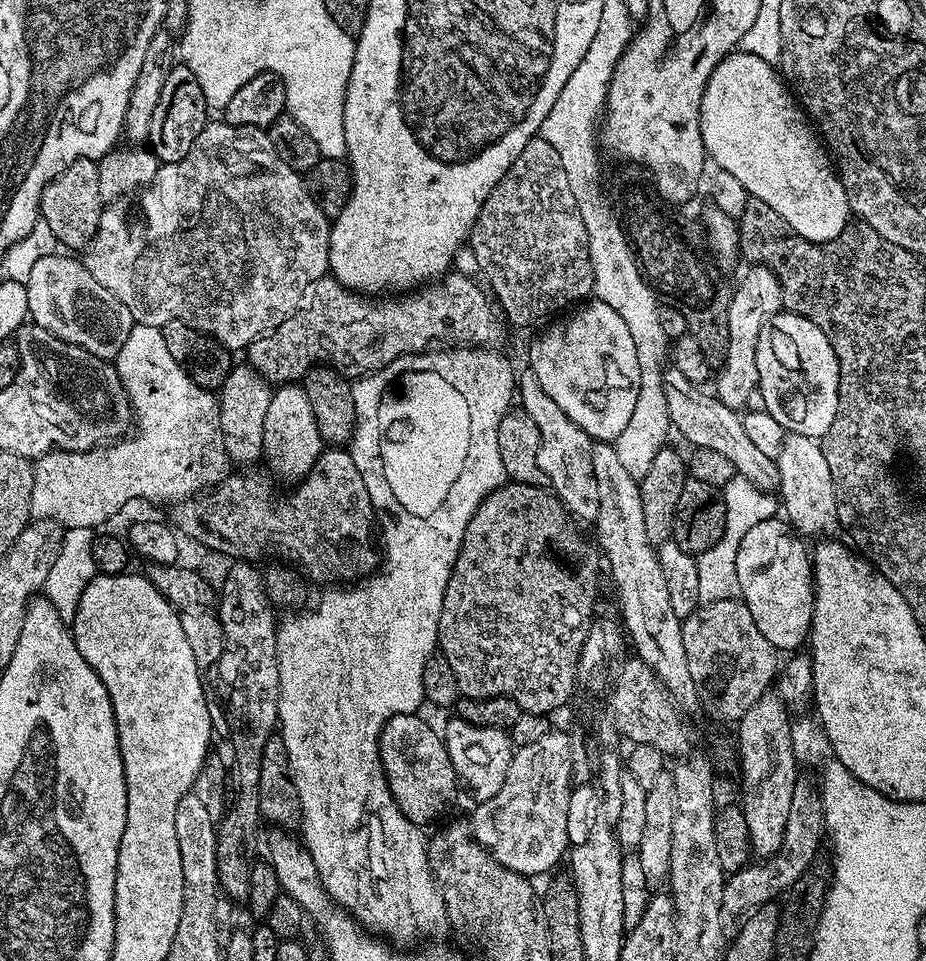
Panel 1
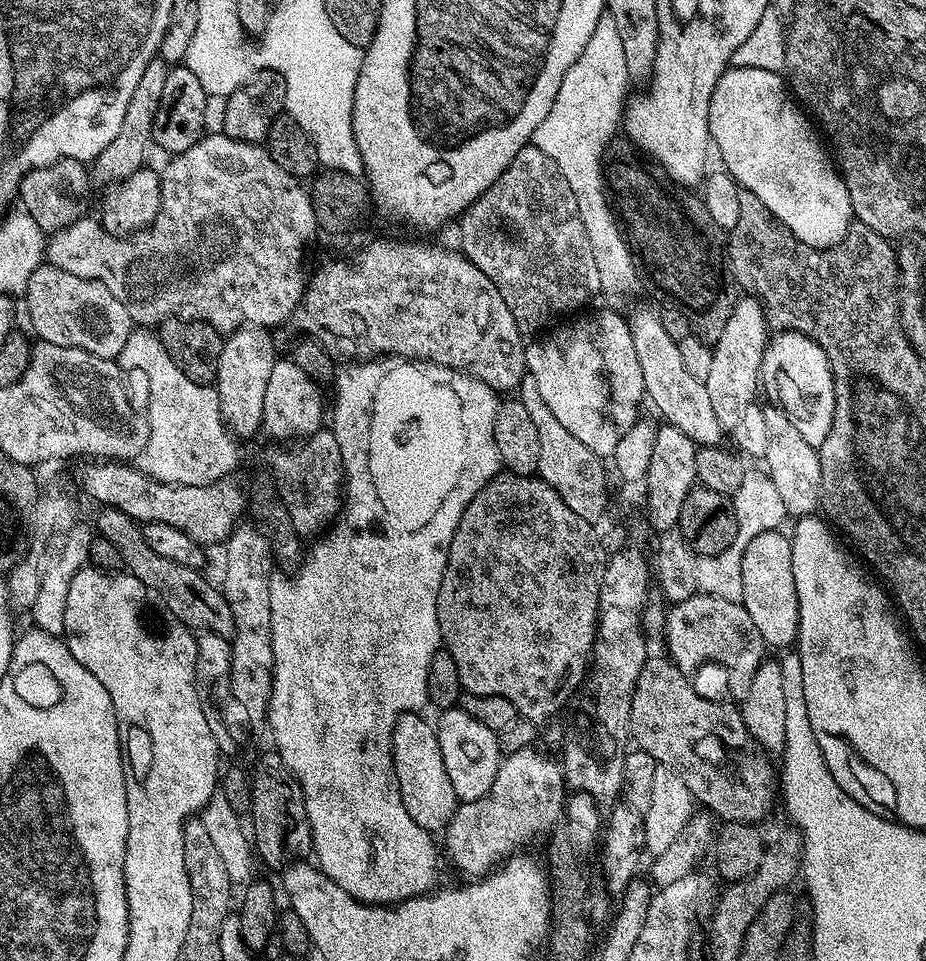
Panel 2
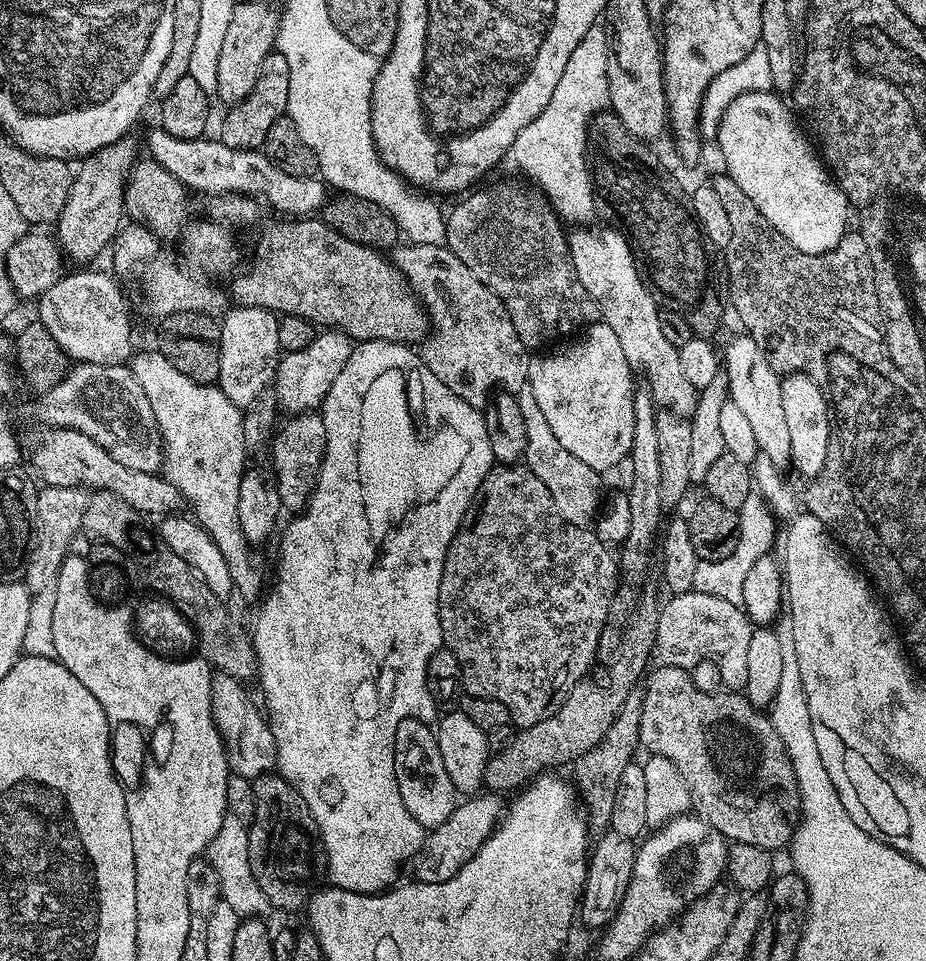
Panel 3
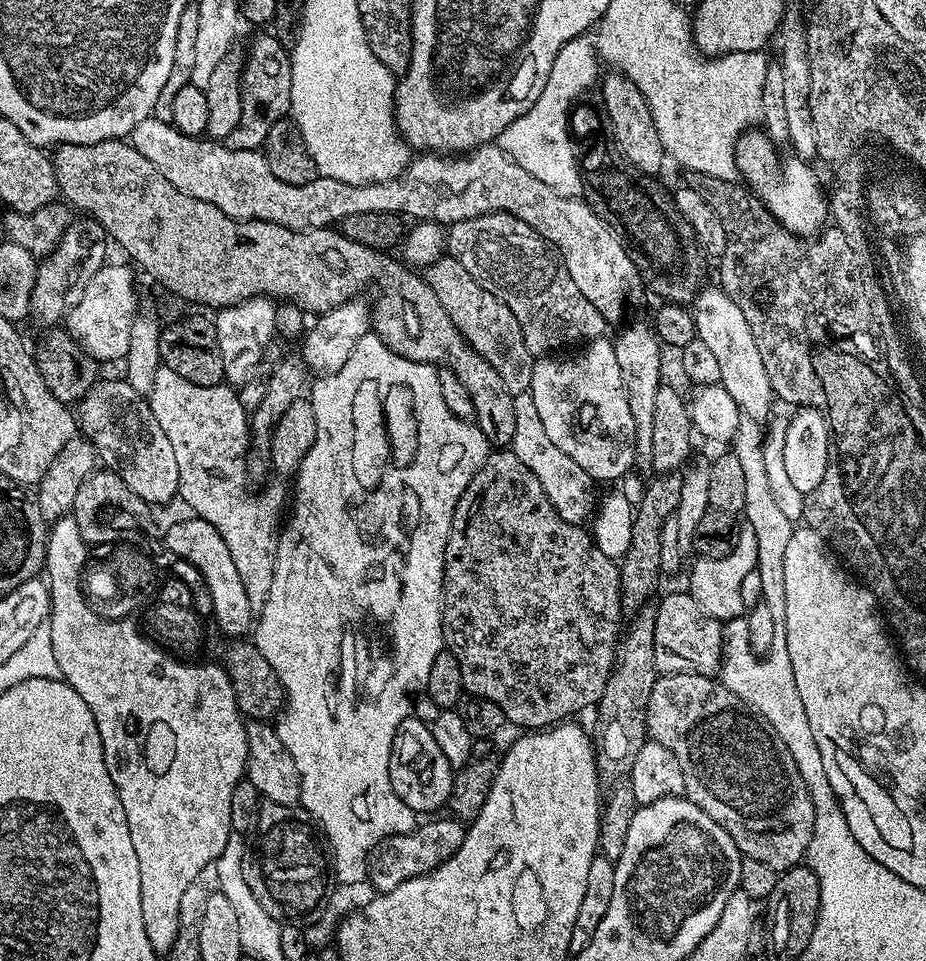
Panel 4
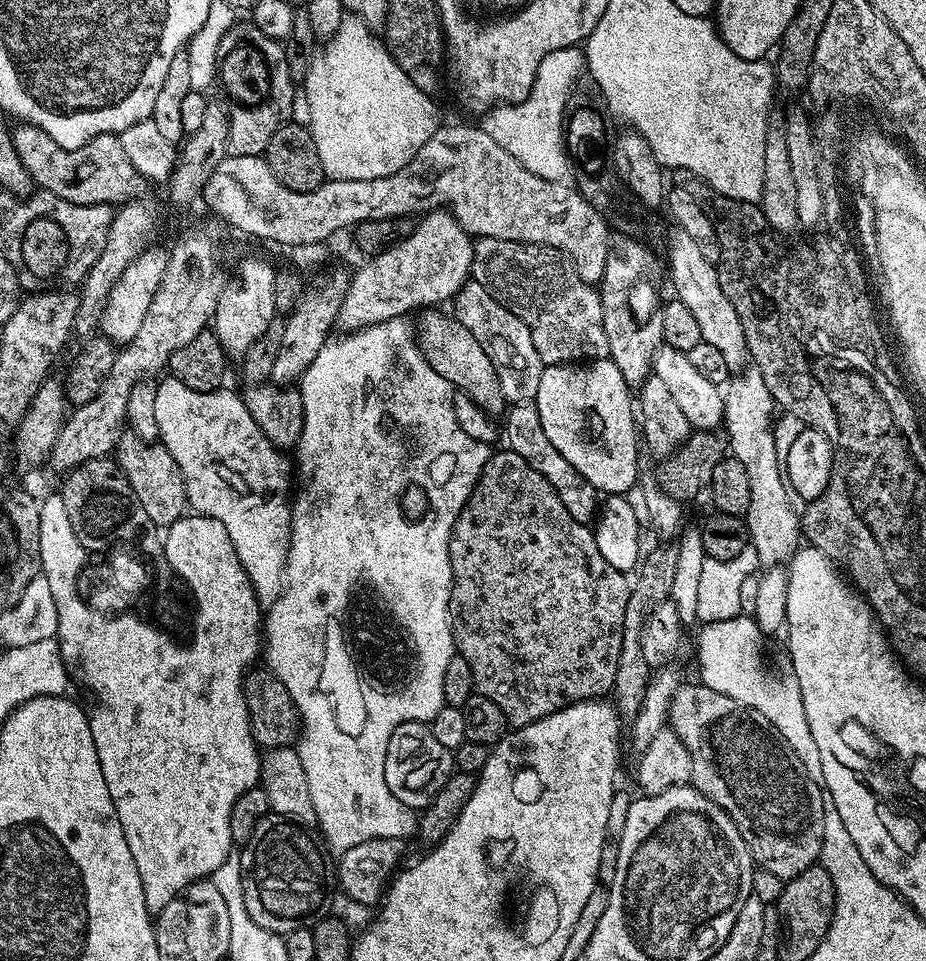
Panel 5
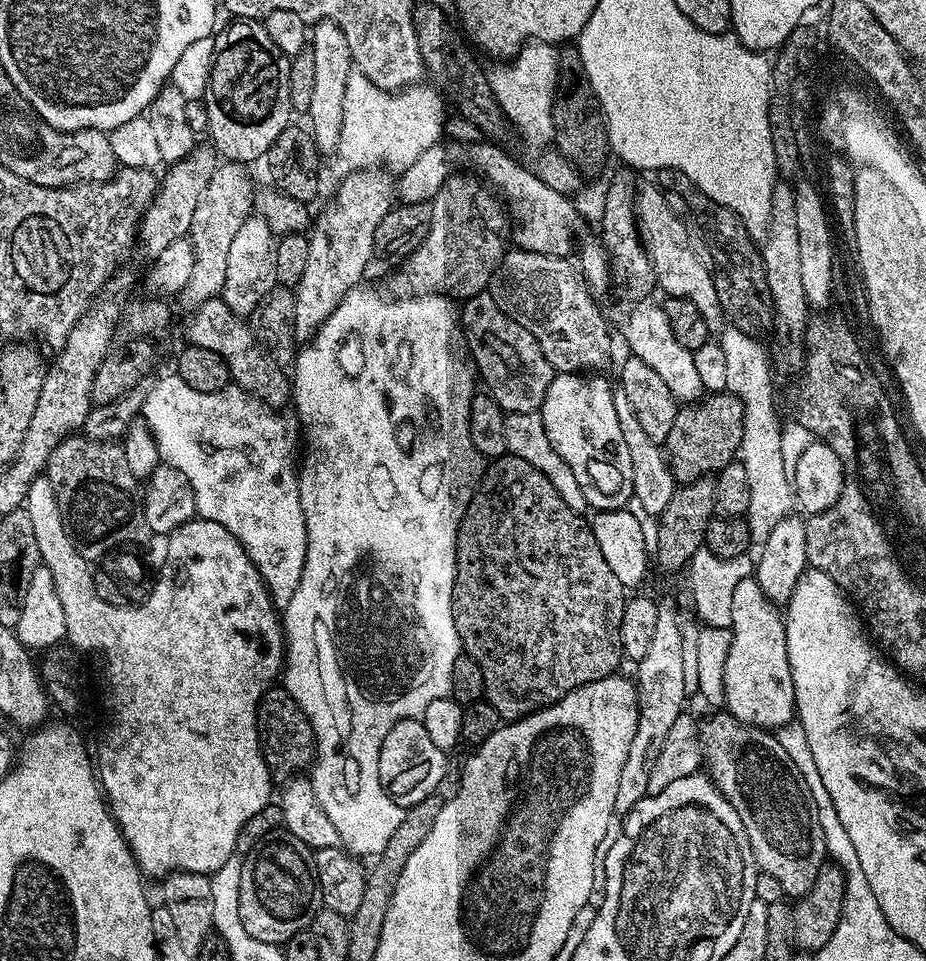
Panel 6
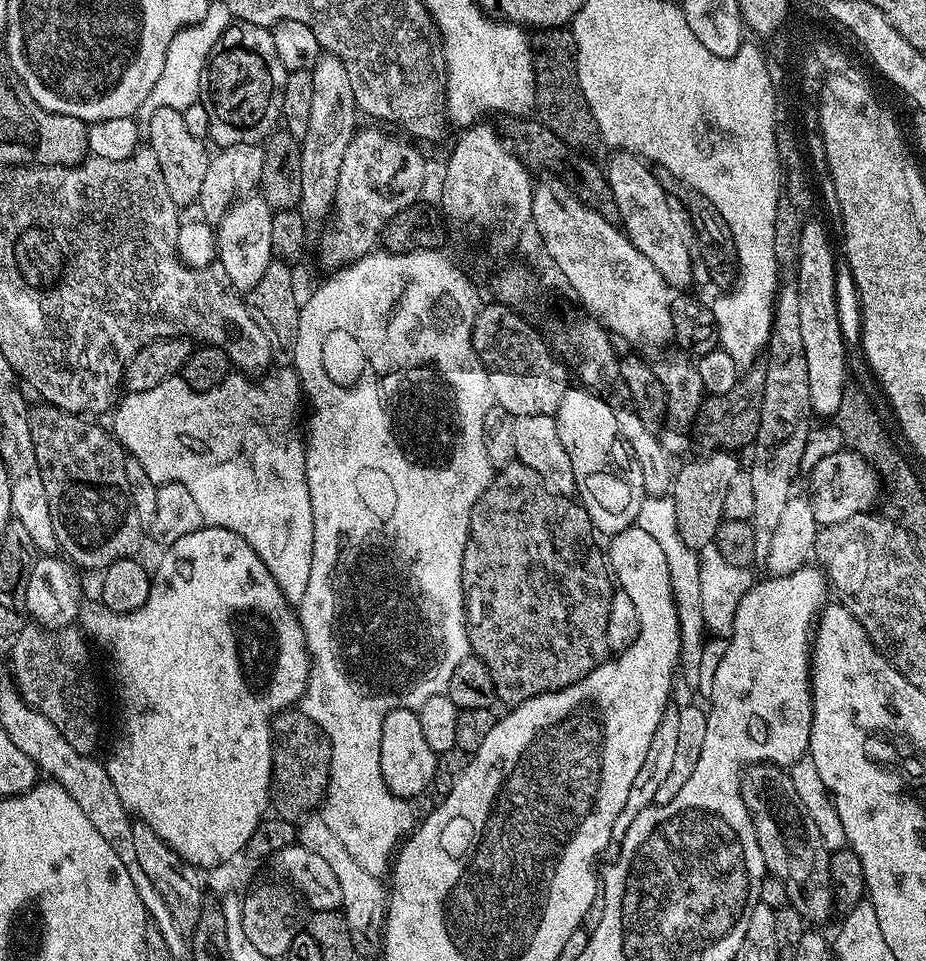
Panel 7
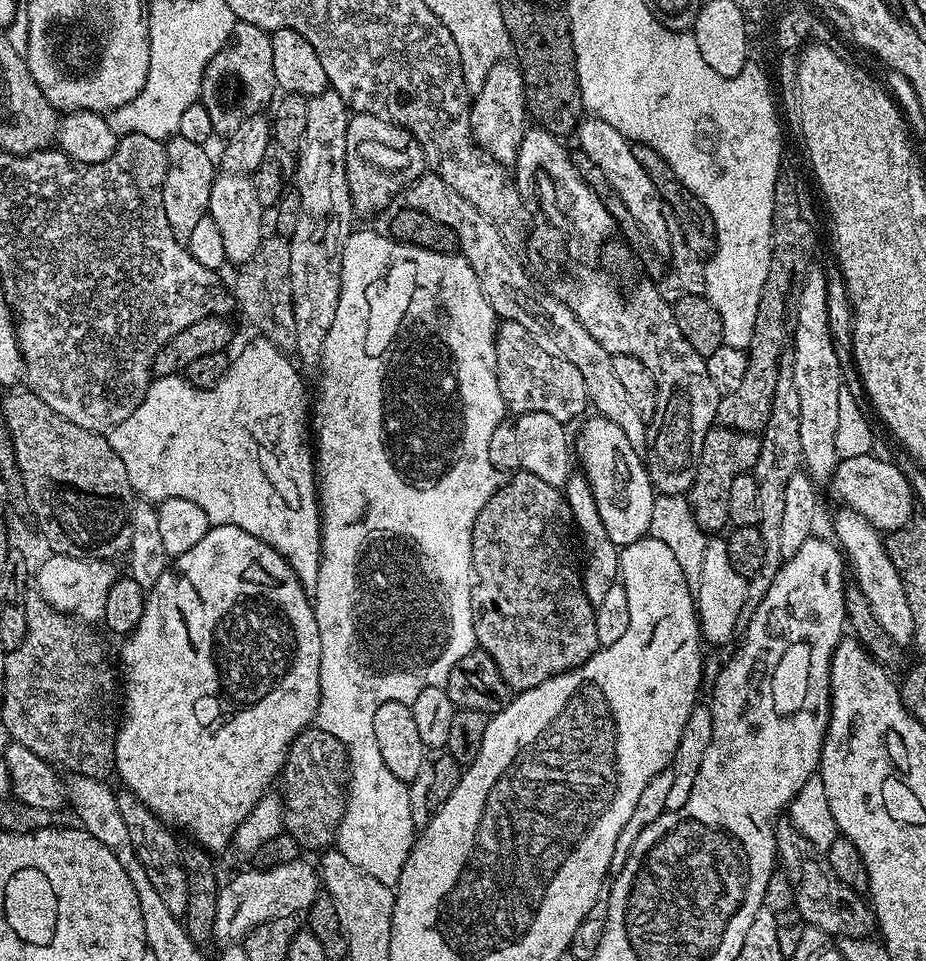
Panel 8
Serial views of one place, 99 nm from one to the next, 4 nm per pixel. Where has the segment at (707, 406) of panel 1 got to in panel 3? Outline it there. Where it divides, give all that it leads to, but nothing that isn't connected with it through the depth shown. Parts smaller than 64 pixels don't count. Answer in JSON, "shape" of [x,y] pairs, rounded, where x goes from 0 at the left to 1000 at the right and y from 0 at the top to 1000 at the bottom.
{"shape":[[[622,235],[617,238],[618,241],[612,242],[613,263],[618,270],[624,293],[631,299],[634,311],[645,316],[651,336],[657,337],[659,343],[663,343],[663,348],[667,348],[667,356],[671,357],[672,365],[676,368],[676,377],[688,388],[695,387],[697,393],[700,394],[699,407],[703,408],[710,421],[714,426],[728,428],[733,433],[746,434],[747,428],[752,425],[754,405],[745,402],[745,396],[741,394],[732,373],[732,361],[725,359],[722,353],[715,348],[712,334],[714,322],[708,320],[710,309],[695,294],[695,288],[687,274],[686,266],[683,265],[674,242],[666,241],[660,235],[651,236],[644,238],[644,235]]]}

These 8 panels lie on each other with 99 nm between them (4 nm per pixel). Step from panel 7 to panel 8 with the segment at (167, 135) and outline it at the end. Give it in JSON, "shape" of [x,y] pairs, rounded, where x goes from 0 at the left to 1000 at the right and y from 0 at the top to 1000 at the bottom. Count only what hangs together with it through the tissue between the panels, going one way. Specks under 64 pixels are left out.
{"shape":[[[192,139],[185,143],[177,150],[181,176],[179,177],[179,189],[175,198],[175,210],[179,214],[179,231],[184,231],[184,239],[197,252],[205,248],[210,234],[219,225],[225,224],[225,211],[227,210],[227,198],[233,188],[235,175],[229,172],[229,162],[221,151],[214,148],[205,148]]]}

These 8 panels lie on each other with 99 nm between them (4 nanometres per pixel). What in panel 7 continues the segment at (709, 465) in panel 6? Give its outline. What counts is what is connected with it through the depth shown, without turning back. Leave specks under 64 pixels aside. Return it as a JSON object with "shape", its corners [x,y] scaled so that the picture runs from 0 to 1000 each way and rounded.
{"shape":[[[817,377],[800,390],[799,398],[793,406],[784,406],[784,410],[765,412],[756,421],[756,430],[752,432],[749,451],[756,457],[760,468],[800,468],[816,461],[821,428],[823,427],[823,410],[827,398],[827,385],[824,378]]]}

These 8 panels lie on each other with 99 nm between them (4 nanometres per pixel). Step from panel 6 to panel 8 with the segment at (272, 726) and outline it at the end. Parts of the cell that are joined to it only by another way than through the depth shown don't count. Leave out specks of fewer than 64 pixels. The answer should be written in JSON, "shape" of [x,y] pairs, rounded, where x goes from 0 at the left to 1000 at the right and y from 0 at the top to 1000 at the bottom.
{"shape":[[[334,755],[317,768],[307,786],[307,861],[325,883],[350,884],[362,875],[363,866],[371,850],[376,818],[376,781],[361,764]]]}

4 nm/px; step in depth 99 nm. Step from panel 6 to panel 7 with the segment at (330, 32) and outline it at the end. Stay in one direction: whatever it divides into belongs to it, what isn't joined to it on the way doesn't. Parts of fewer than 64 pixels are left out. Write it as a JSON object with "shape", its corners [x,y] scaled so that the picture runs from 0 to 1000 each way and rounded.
{"shape":[[[359,55],[347,57],[335,74],[338,79],[336,118],[332,142],[325,146],[326,206],[322,216],[330,231],[339,234],[350,228],[353,230],[360,220],[370,161],[387,133],[387,113],[378,77],[364,58]]]}

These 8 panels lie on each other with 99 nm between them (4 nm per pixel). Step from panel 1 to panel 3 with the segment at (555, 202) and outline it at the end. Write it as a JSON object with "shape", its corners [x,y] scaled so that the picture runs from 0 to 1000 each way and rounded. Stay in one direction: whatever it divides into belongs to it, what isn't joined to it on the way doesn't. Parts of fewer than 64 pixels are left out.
{"shape":[[[527,196],[515,204],[510,203],[502,203],[498,207],[502,208],[488,222],[483,222],[482,256],[495,268],[499,268],[503,277],[508,277],[512,289],[522,293],[544,315],[555,337],[555,343],[558,344],[559,352],[564,353],[567,362],[584,363],[649,332],[648,322],[640,312],[632,310],[631,299],[622,288],[613,263],[610,238],[605,238],[606,230],[586,211],[583,213],[581,209],[573,208],[570,204],[560,204],[549,196]]]}

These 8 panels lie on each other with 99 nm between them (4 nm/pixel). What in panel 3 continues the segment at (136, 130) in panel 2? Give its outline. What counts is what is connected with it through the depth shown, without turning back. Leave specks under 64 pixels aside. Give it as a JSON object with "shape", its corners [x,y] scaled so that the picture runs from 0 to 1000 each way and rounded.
{"shape":[[[146,140],[131,142],[130,145],[110,152],[98,162],[92,162],[85,168],[86,176],[80,179],[76,194],[76,202],[71,206],[71,214],[65,228],[59,230],[59,249],[65,261],[82,277],[95,277],[108,261],[116,259],[124,251],[136,229],[134,219],[134,196],[138,191],[138,182],[147,172]]]}

